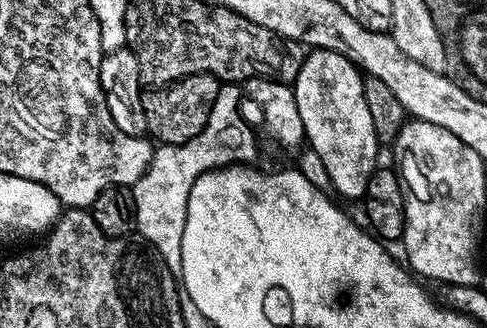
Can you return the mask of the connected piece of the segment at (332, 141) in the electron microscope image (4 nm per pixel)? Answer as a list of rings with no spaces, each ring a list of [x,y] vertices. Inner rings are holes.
[[[315,48],[307,51],[300,74],[292,85],[296,110],[300,110],[300,122],[304,122],[305,143],[309,151],[320,154],[320,162],[324,162],[324,170],[328,170],[330,188],[346,200],[361,201],[365,197],[368,178],[372,178],[380,164],[380,143],[364,98],[363,79],[358,65],[344,54]]]

